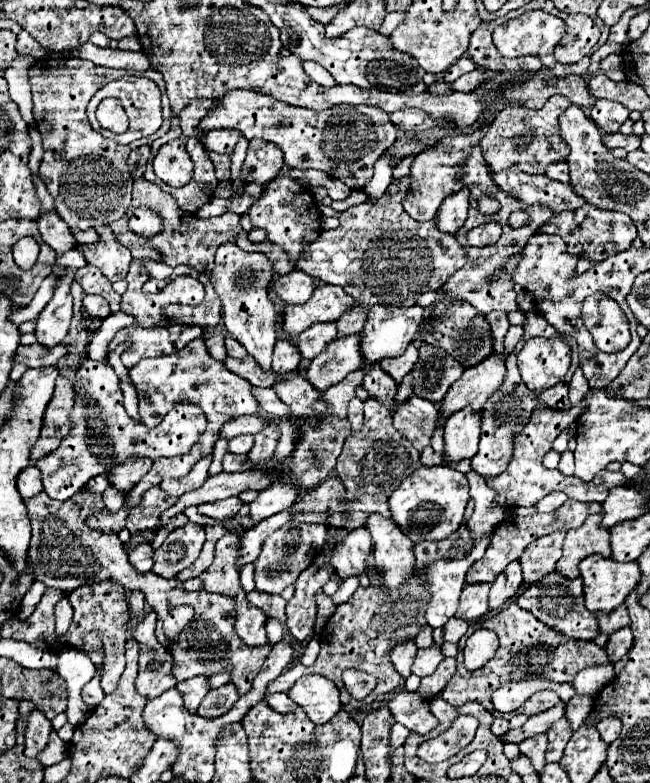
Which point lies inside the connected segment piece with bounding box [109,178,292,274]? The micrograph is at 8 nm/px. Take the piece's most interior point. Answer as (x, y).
(192, 242)

